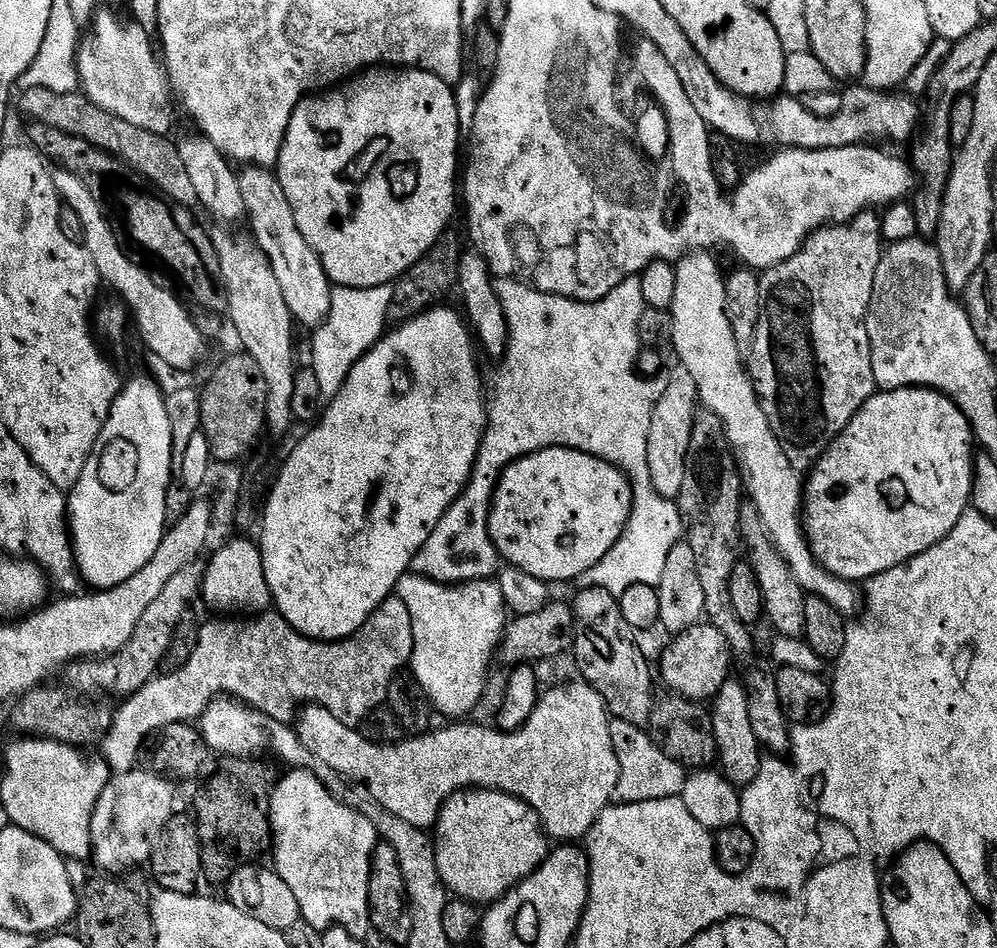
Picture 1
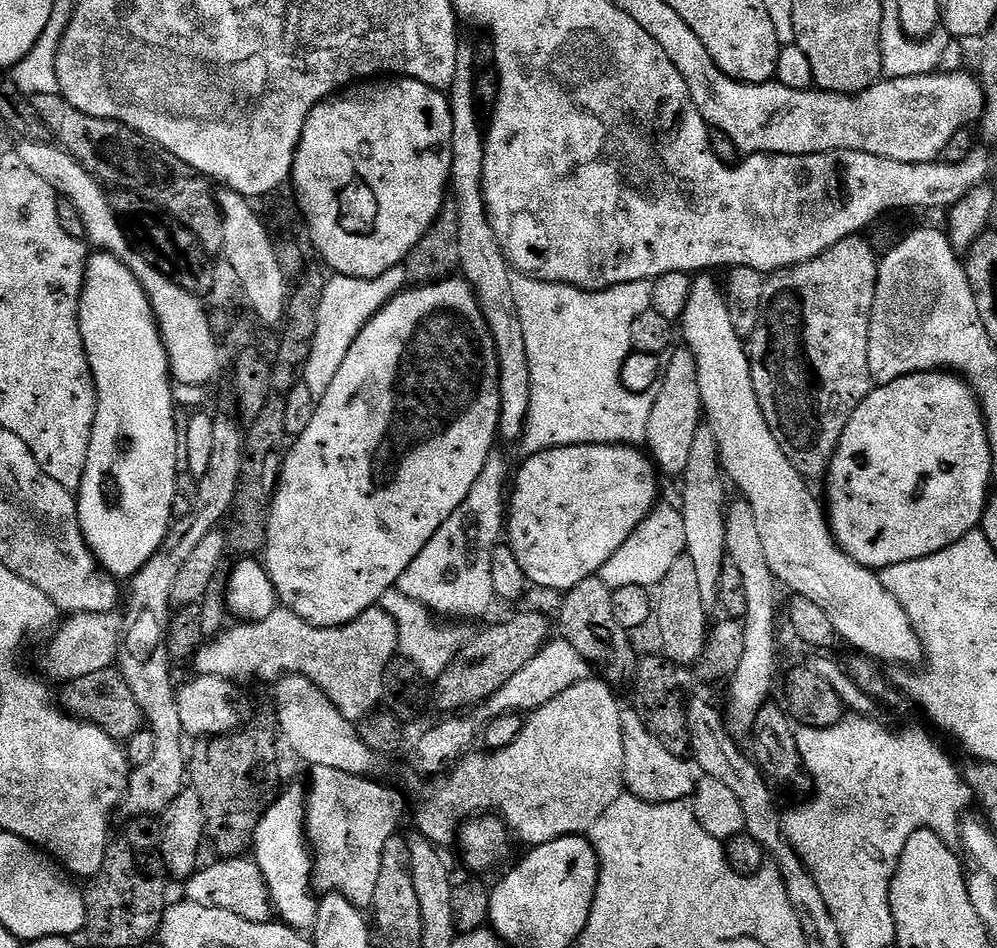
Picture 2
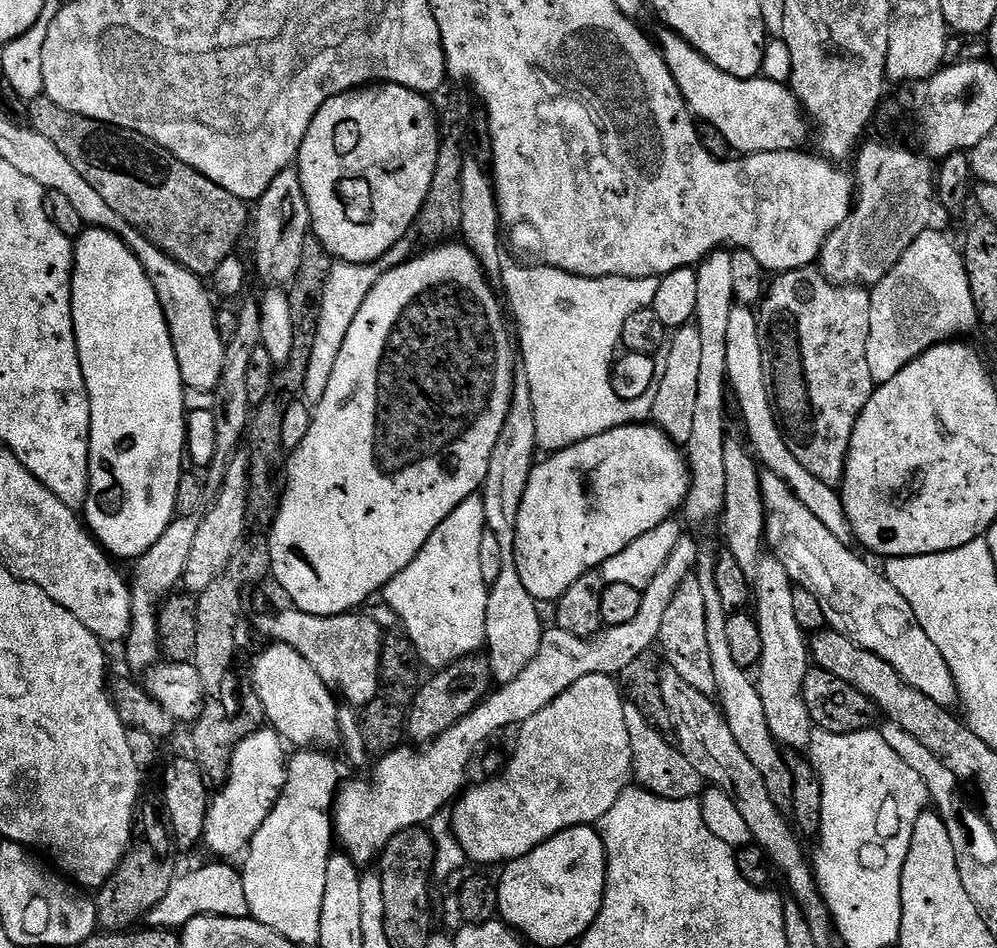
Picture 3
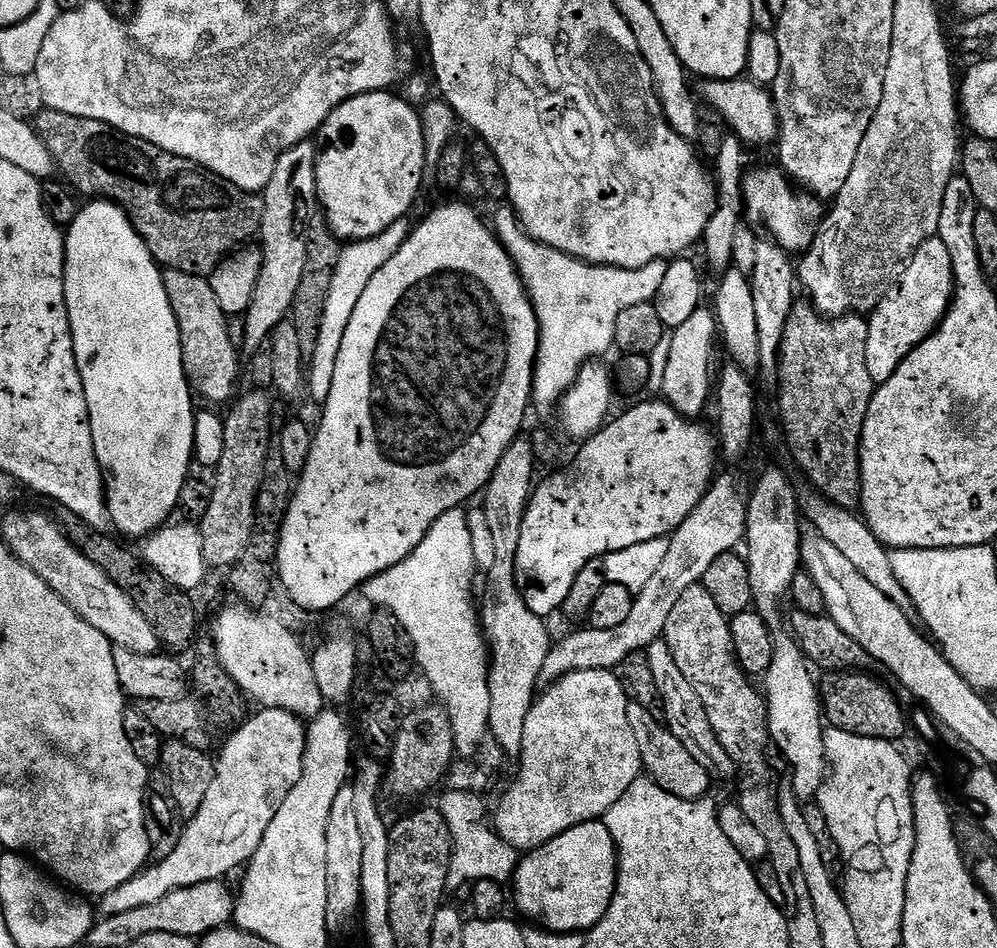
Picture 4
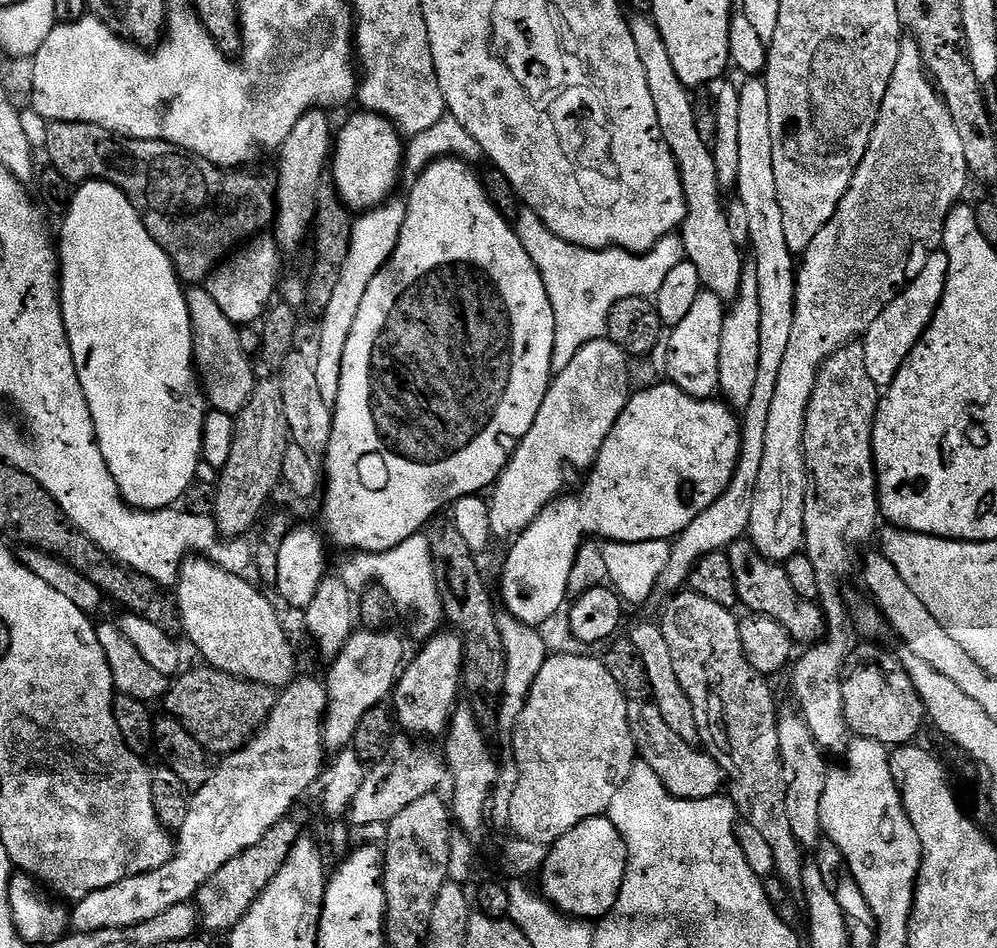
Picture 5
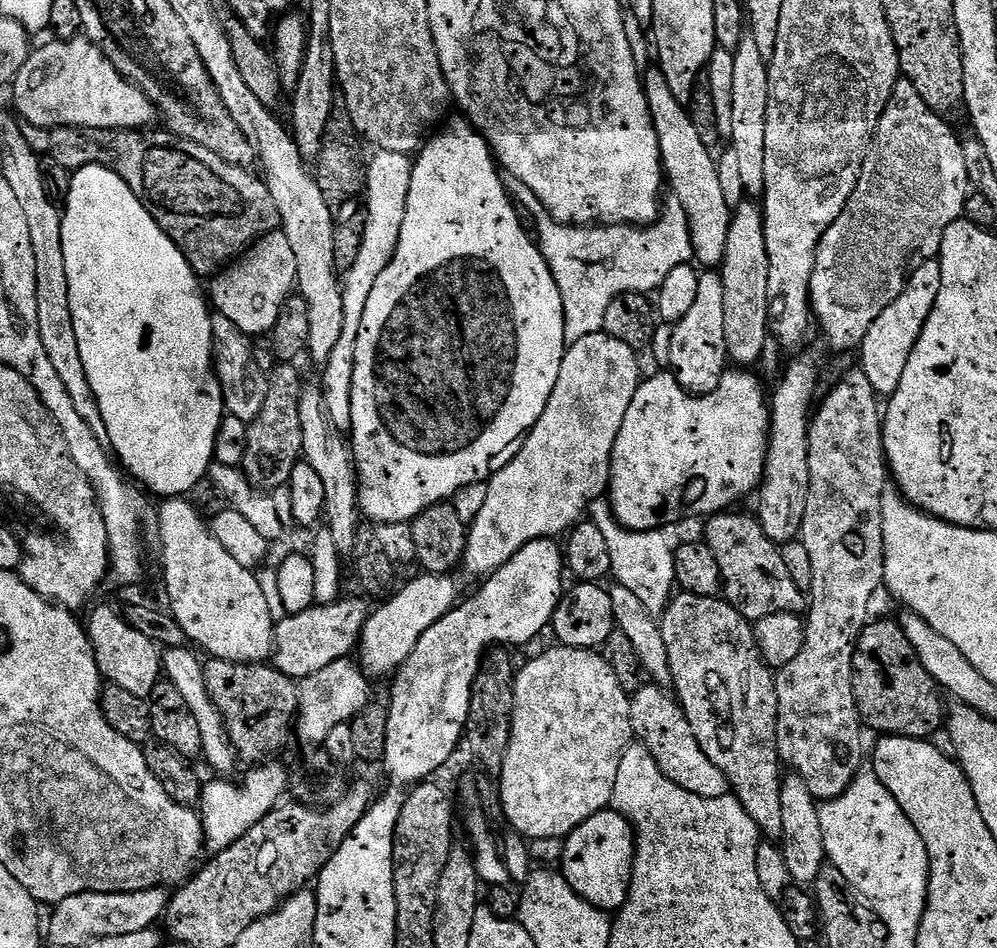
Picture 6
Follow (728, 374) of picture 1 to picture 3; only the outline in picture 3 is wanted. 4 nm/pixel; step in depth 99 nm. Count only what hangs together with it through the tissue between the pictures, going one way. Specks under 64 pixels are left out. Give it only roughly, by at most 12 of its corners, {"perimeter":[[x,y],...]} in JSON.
{"perimeter":[[761,471],[764,538],[827,627],[951,709],[910,602]]}

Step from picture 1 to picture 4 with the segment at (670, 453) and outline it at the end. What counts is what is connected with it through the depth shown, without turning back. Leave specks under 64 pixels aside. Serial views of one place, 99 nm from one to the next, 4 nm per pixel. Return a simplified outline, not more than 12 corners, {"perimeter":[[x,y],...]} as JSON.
{"perimeter":[[716,314],[671,329],[658,388],[699,421],[714,396]]}

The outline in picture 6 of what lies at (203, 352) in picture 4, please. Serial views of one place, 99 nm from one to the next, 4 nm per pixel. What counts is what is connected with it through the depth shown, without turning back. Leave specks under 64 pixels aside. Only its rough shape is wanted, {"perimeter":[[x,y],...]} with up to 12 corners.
{"perimeter":[[212,317],[212,366],[227,415],[251,424],[268,378],[253,341]]}

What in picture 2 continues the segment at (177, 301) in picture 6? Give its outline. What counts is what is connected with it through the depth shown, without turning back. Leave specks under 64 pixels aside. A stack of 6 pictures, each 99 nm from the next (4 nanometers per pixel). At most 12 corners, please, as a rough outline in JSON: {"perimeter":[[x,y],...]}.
{"perimeter":[[89,255],[96,421],[76,509],[131,578],[174,523],[168,355],[134,274]]}

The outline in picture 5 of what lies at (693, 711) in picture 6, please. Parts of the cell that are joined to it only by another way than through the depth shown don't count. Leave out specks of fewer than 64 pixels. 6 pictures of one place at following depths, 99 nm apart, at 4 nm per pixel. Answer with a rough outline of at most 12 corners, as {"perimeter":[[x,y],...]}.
{"perimeter":[[681,590],[659,626],[739,819],[803,893],[780,716],[733,609]]}

